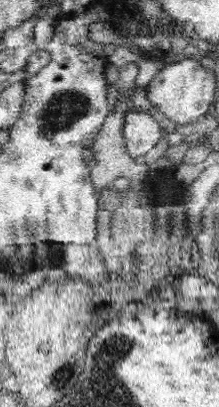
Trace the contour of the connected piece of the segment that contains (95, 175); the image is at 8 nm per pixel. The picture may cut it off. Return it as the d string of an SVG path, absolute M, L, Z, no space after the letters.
M140 81L135 82L128 90L128 95L124 99L123 95L121 95L117 104L112 107L107 118L100 126L93 147L90 148L93 153L92 162L87 164L90 168L90 179L92 180L97 196L101 194L103 188L107 185L111 185L114 180L121 178L121 176L124 176L132 183L141 183L153 174L152 167L149 167L145 163L136 163L133 161L133 157L127 153L123 128L125 128L125 118L127 118L127 112L129 112L129 110L139 110L153 114L155 108L157 108L157 105L149 100L145 86Z

